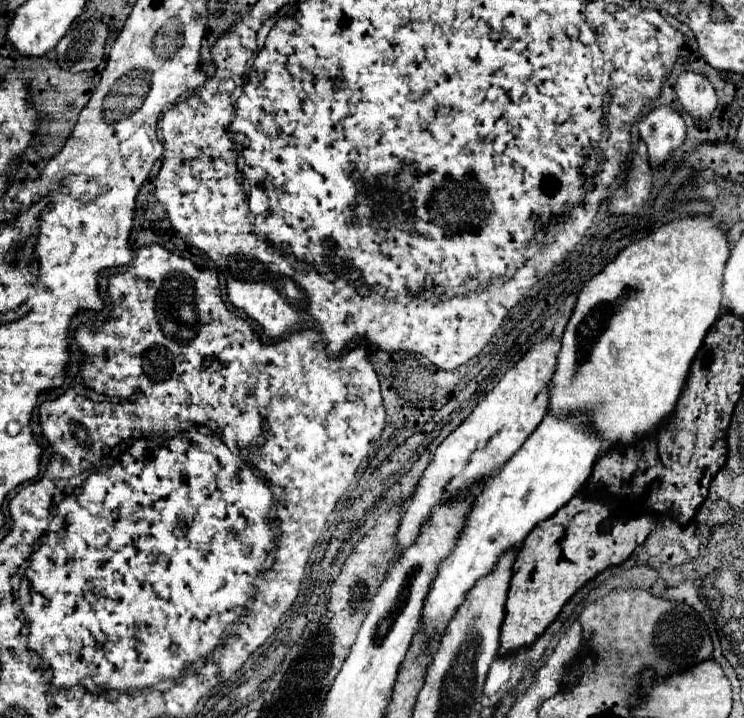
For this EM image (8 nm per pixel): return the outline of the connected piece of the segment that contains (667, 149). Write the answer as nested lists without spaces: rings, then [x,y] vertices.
[[[657,105],[639,121],[639,135],[647,145],[651,167],[661,165],[685,139],[683,117],[669,105]]]

